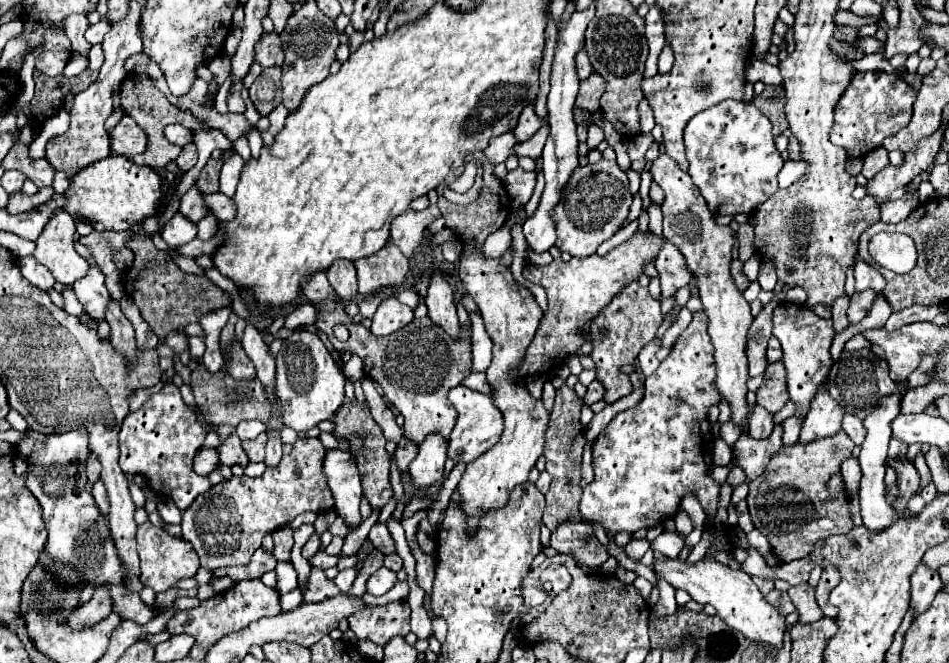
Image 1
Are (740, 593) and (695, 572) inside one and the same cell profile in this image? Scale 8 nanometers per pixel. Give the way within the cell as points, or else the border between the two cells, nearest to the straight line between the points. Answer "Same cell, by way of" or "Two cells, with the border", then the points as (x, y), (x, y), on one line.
Same cell, by way of (716, 586)

